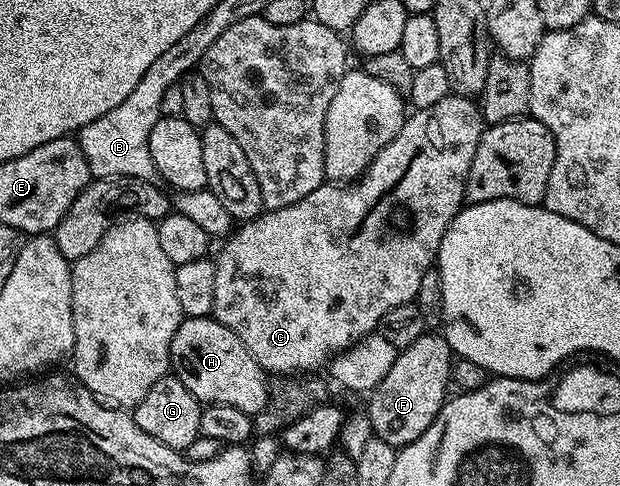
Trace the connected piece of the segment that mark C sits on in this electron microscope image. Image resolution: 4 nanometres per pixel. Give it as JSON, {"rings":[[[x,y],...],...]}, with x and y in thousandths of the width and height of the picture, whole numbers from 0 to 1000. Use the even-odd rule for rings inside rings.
{"rings":[[[740,195],[715,200],[706,204],[706,212],[700,212],[700,220],[669,226],[653,247],[642,278],[635,278],[635,286],[629,286],[629,294],[623,294],[623,302],[613,307],[611,319],[600,325],[600,333],[594,340],[594,354],[585,364],[550,381],[519,379],[506,393],[500,393],[494,409],[481,409],[481,418],[468,418],[468,426],[434,430],[413,453],[392,457],[360,498],[363,504],[355,512],[355,529],[347,531],[345,632],[340,650],[381,683],[384,698],[397,706],[403,730],[416,739],[416,747],[434,772],[490,772],[498,763],[515,761],[510,759],[515,751],[527,753],[537,730],[566,718],[582,693],[590,693],[602,683],[611,671],[616,648],[623,648],[623,640],[669,621],[684,562],[703,545],[703,521],[710,514],[713,492],[726,459],[750,420],[748,377],[755,370],[758,335],[771,311],[771,294],[777,286],[782,263],[784,251],[776,241],[769,210],[763,202]]]}

